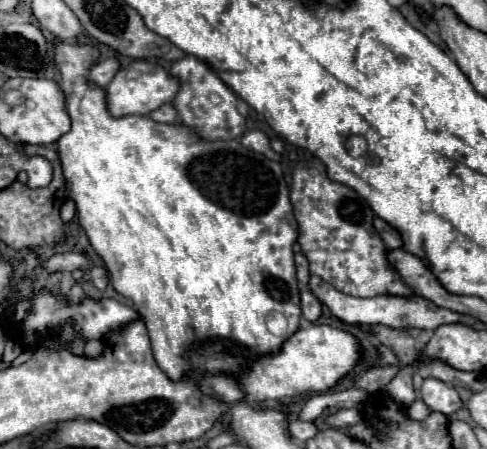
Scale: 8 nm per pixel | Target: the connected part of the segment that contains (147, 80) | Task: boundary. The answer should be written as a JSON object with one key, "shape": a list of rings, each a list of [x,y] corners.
{"shape":[[[134,61],[126,67],[122,67],[116,77],[106,85],[106,99],[108,99],[108,109],[114,117],[122,115],[148,115],[154,109],[158,109],[164,103],[170,103],[174,95],[180,89],[180,81],[172,77],[164,67],[152,65],[148,61]]]}

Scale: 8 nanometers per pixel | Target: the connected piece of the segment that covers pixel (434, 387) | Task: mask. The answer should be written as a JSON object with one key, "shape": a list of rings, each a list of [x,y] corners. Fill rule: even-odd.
{"shape":[[[434,377],[427,378],[424,381],[422,399],[432,411],[440,411],[444,415],[452,415],[462,407],[458,391]]]}

